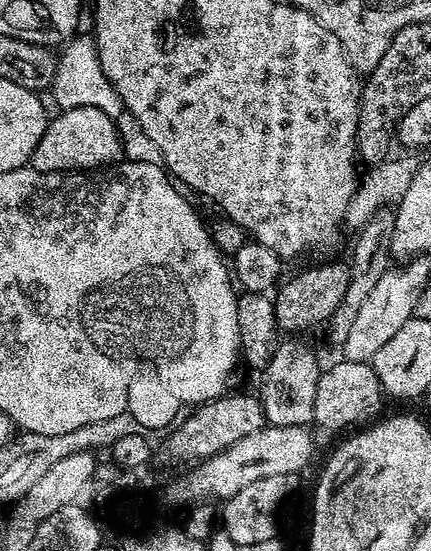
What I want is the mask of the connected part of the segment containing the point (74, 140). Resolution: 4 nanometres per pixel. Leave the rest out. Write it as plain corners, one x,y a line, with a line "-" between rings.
100,108
62,109
55,119
48,121
41,140
37,140
37,148
33,148
33,156
29,164
37,172
58,174
102,170
105,166
113,166
124,157
119,131
116,119
101,112

